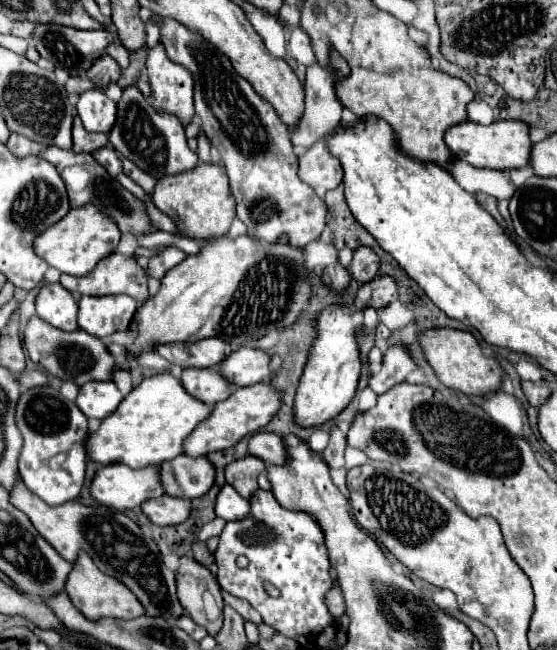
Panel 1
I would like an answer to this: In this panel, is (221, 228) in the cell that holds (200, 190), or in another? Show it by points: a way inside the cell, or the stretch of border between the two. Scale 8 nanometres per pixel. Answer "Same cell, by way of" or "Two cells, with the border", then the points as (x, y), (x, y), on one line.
Same cell, by way of (216, 208)

